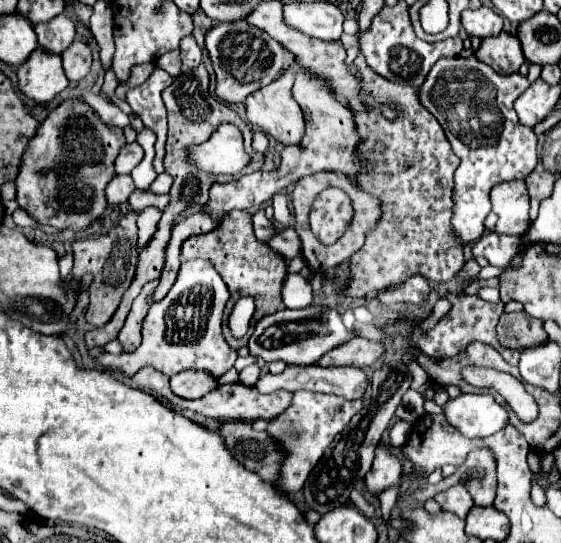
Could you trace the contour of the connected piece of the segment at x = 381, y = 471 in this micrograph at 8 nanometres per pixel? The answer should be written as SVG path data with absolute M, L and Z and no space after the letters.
M379 446L375 450L373 468L365 476L365 484L367 484L367 492L373 498L379 498L379 494L383 494L385 490L399 486L401 484L401 462L399 462L399 458L395 454L391 454L391 450Z

